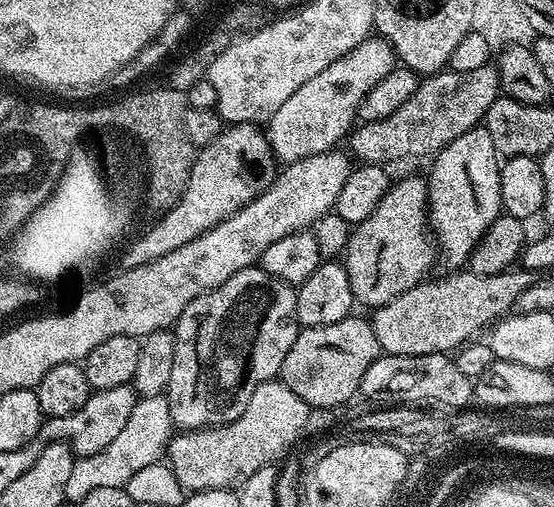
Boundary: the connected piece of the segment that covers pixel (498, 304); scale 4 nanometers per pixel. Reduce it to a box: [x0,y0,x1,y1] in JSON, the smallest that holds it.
[369,267,536,354]

